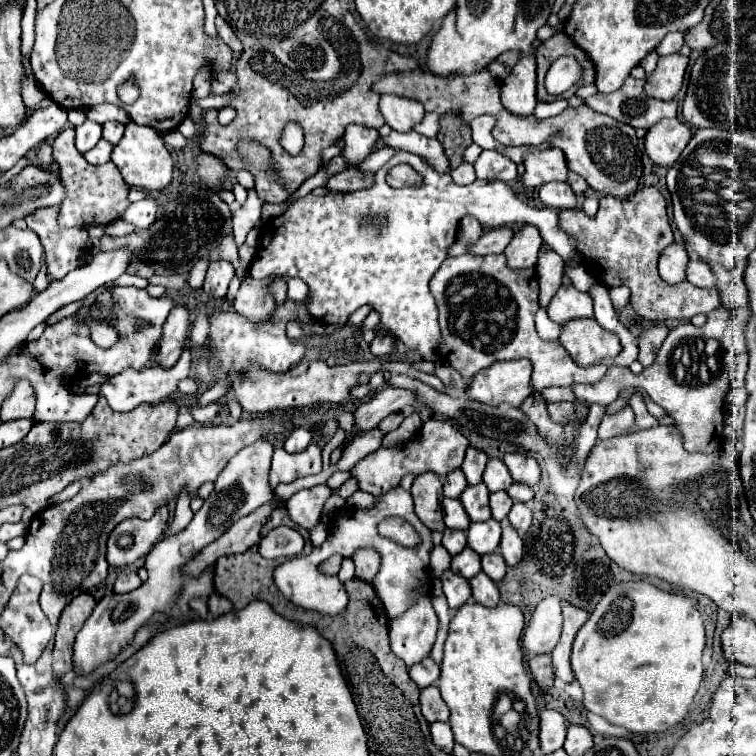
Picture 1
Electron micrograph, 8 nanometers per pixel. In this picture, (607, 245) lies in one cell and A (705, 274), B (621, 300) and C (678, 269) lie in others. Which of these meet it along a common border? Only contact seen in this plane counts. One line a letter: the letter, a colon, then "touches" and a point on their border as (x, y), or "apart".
A: touches (699, 286)
B: touches (626, 286)
C: touches (659, 272)

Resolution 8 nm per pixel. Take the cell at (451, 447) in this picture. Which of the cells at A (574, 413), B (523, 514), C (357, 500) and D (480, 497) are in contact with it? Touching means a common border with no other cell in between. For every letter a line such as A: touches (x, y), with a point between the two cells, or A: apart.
A: apart
B: apart
C: touches (367, 493)
D: apart

